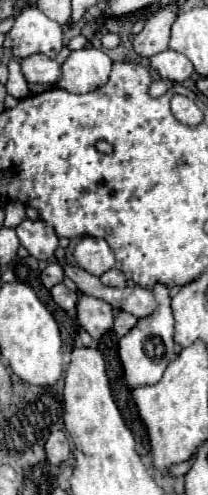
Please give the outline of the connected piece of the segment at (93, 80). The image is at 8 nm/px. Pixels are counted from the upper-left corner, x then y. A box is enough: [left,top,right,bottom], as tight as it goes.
[29,49,111,93]

